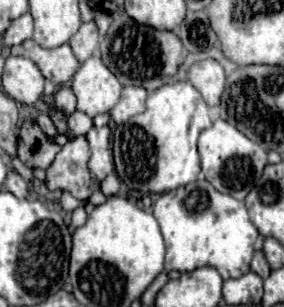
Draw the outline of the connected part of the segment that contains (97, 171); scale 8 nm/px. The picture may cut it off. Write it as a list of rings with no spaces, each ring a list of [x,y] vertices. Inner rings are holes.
[[[104,127],[104,131],[100,133],[100,129],[90,129],[90,131],[98,131],[98,137],[94,137],[94,133],[88,133],[90,139],[90,149],[92,149],[92,157],[90,157],[90,171],[92,175],[102,181],[106,175],[114,173],[114,161],[112,161],[112,145],[110,145],[110,129]]]

